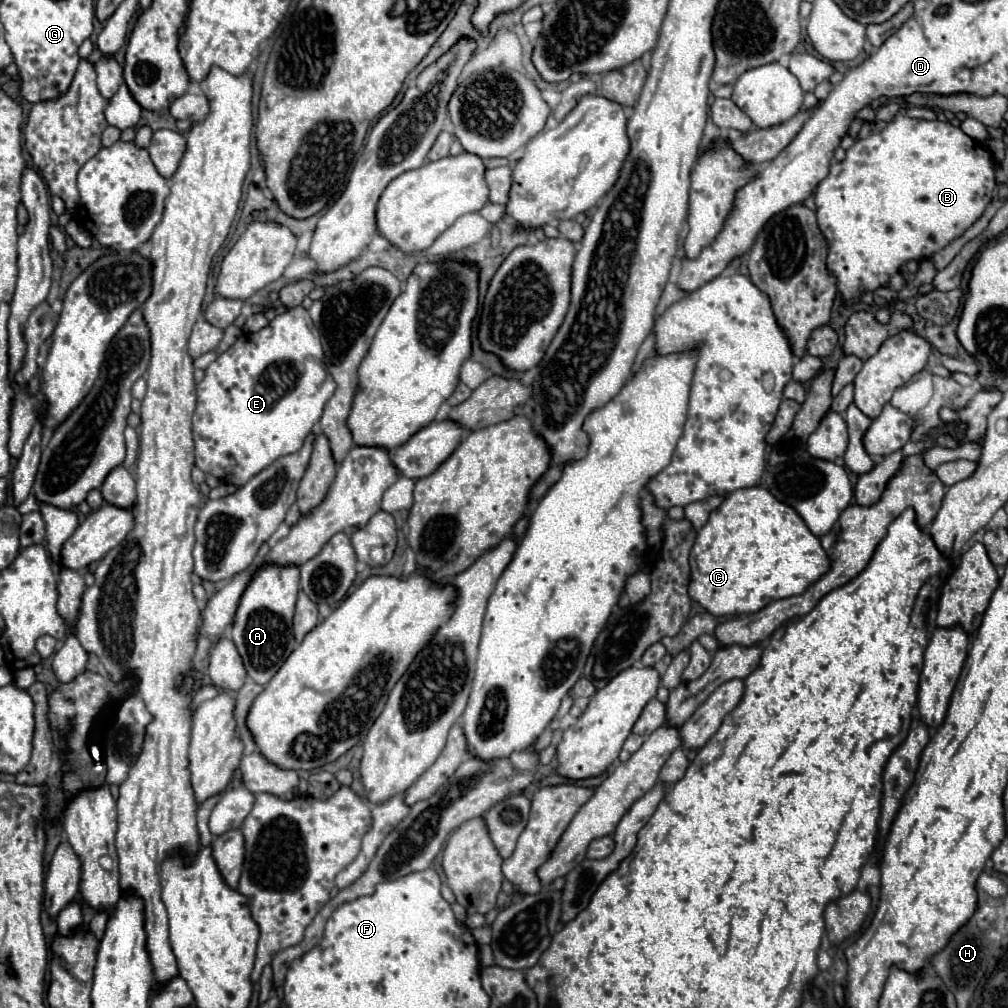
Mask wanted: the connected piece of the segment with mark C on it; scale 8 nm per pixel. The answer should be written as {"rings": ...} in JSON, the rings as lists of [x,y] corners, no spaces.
{"rings":[[[746,487],[730,493],[724,503],[710,513],[708,523],[698,531],[696,543],[690,551],[690,569],[690,597],[714,617],[724,617],[756,613],[770,601],[804,593],[830,569],[830,557],[794,507],[778,501],[764,487]]]}

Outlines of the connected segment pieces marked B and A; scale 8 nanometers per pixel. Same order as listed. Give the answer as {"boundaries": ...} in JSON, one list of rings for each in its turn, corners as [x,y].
{"boundaries":[[[[896,115],[880,133],[856,139],[844,161],[832,163],[826,179],[814,189],[818,227],[828,243],[826,267],[836,277],[844,307],[860,301],[864,291],[888,285],[890,277],[910,259],[926,259],[964,235],[986,211],[994,197],[996,179],[990,151],[968,137],[960,127],[944,121],[912,119]]],[[[264,563],[256,569],[256,573],[252,575],[250,583],[246,585],[240,597],[230,635],[238,647],[240,657],[244,659],[248,675],[260,685],[266,685],[276,675],[280,665],[288,659],[288,655],[296,647],[292,635],[292,613],[298,589],[300,589],[300,573],[296,565]]]]}

